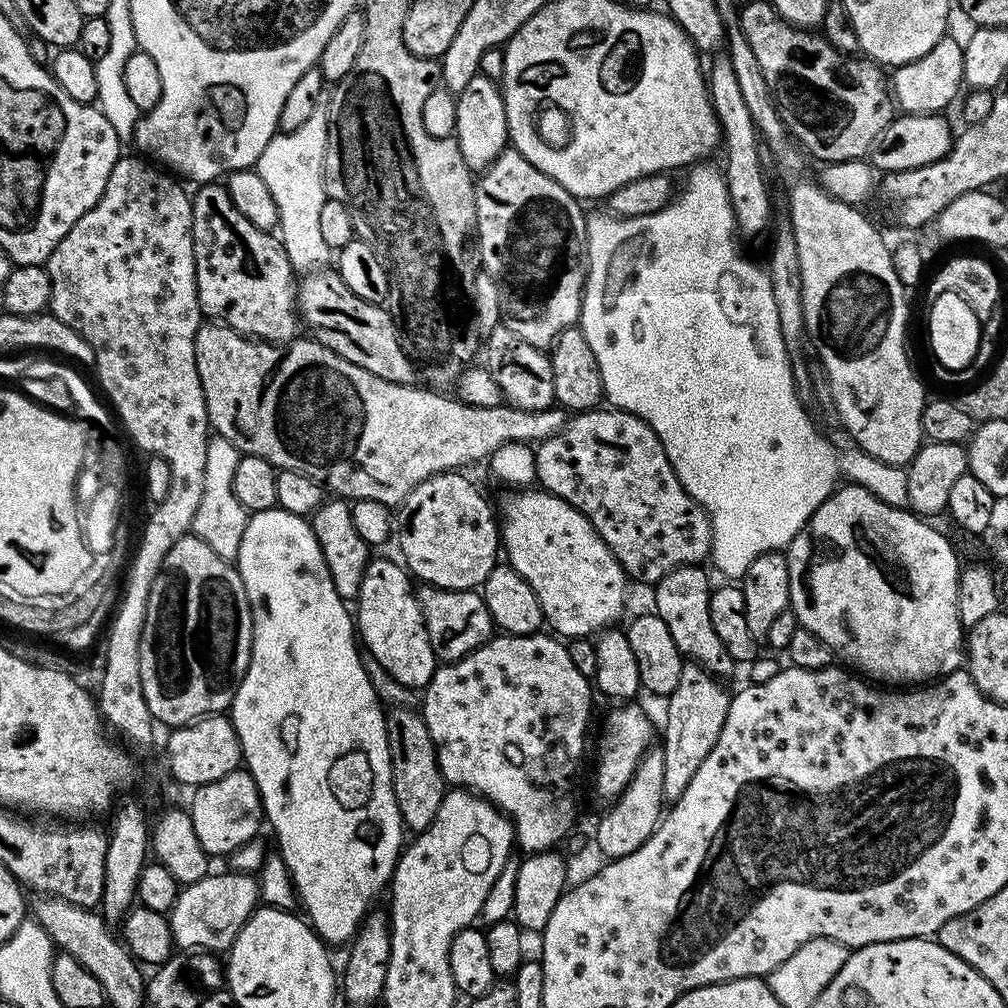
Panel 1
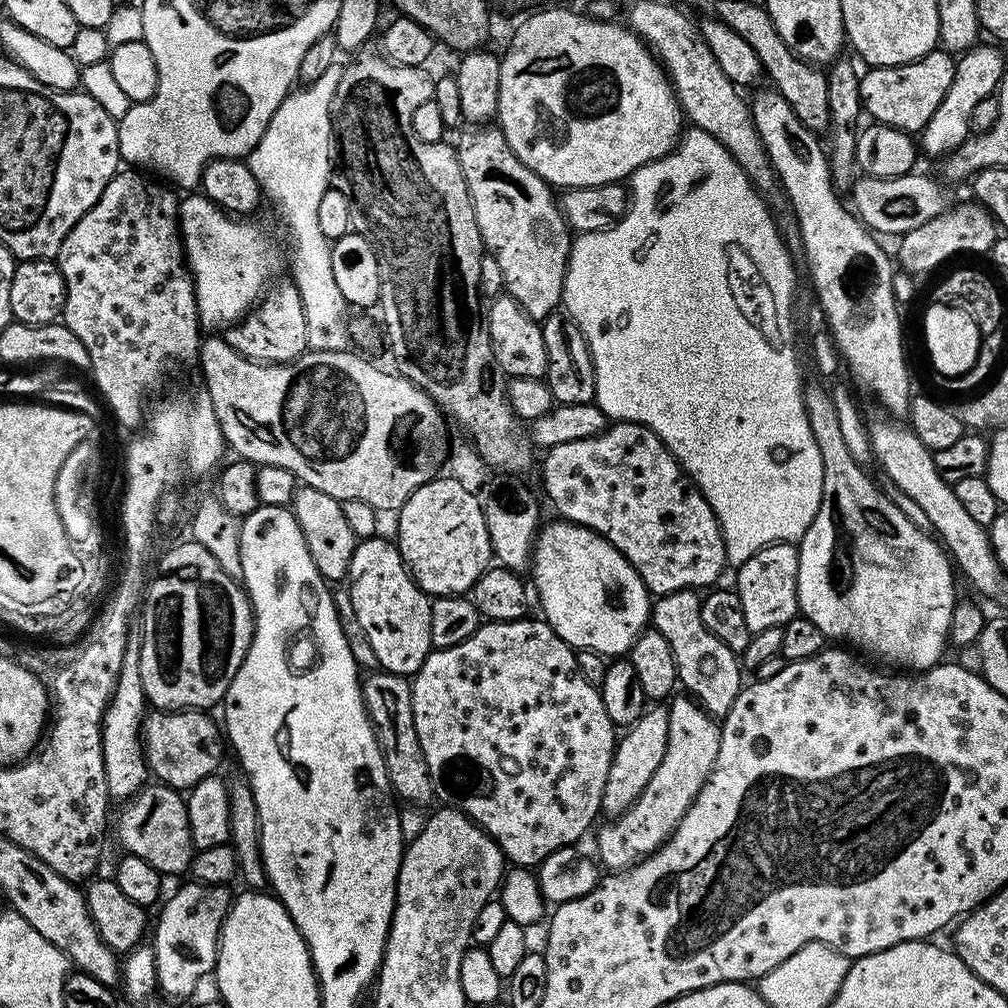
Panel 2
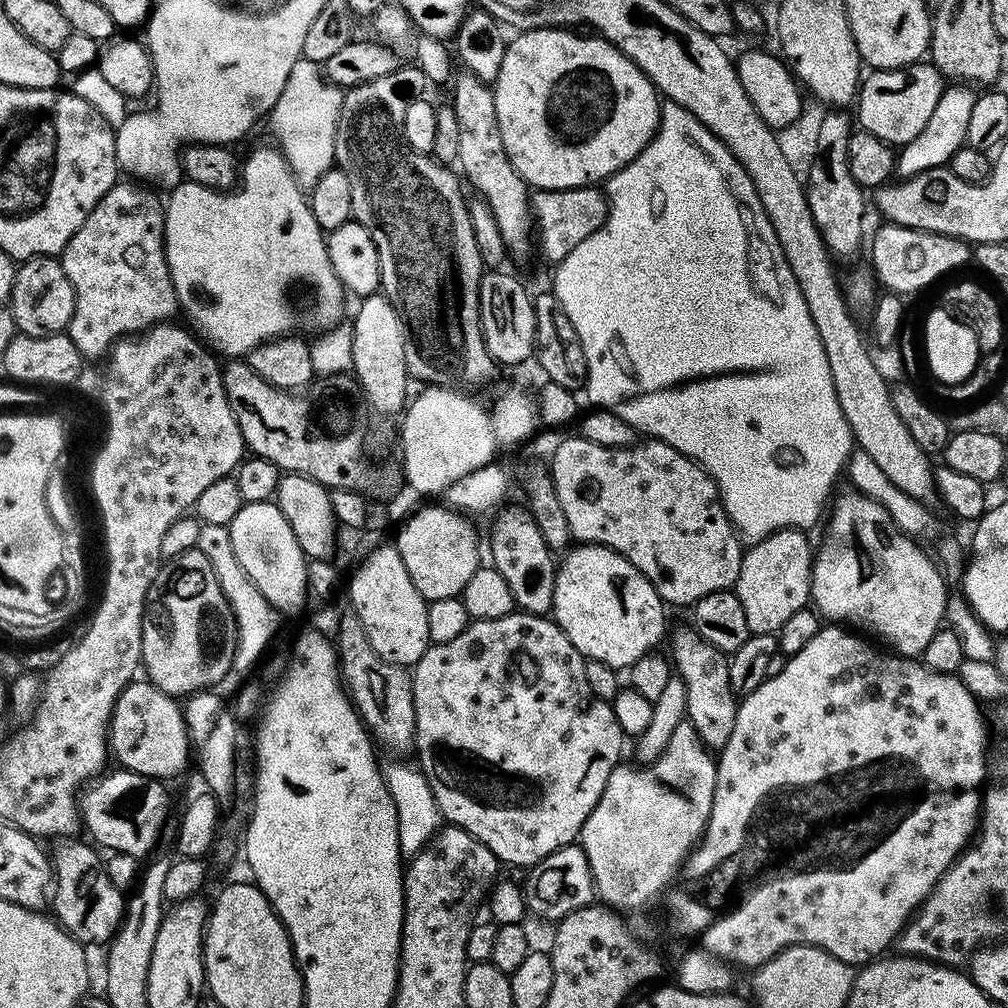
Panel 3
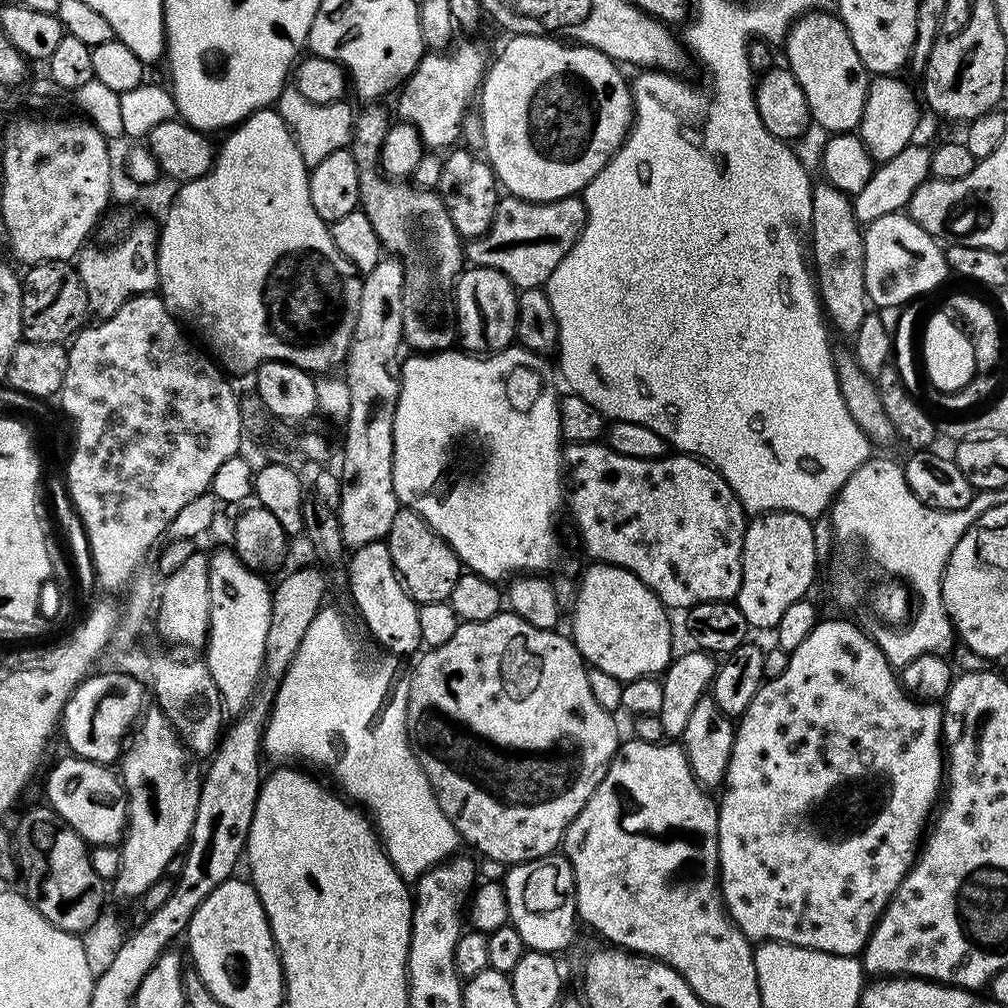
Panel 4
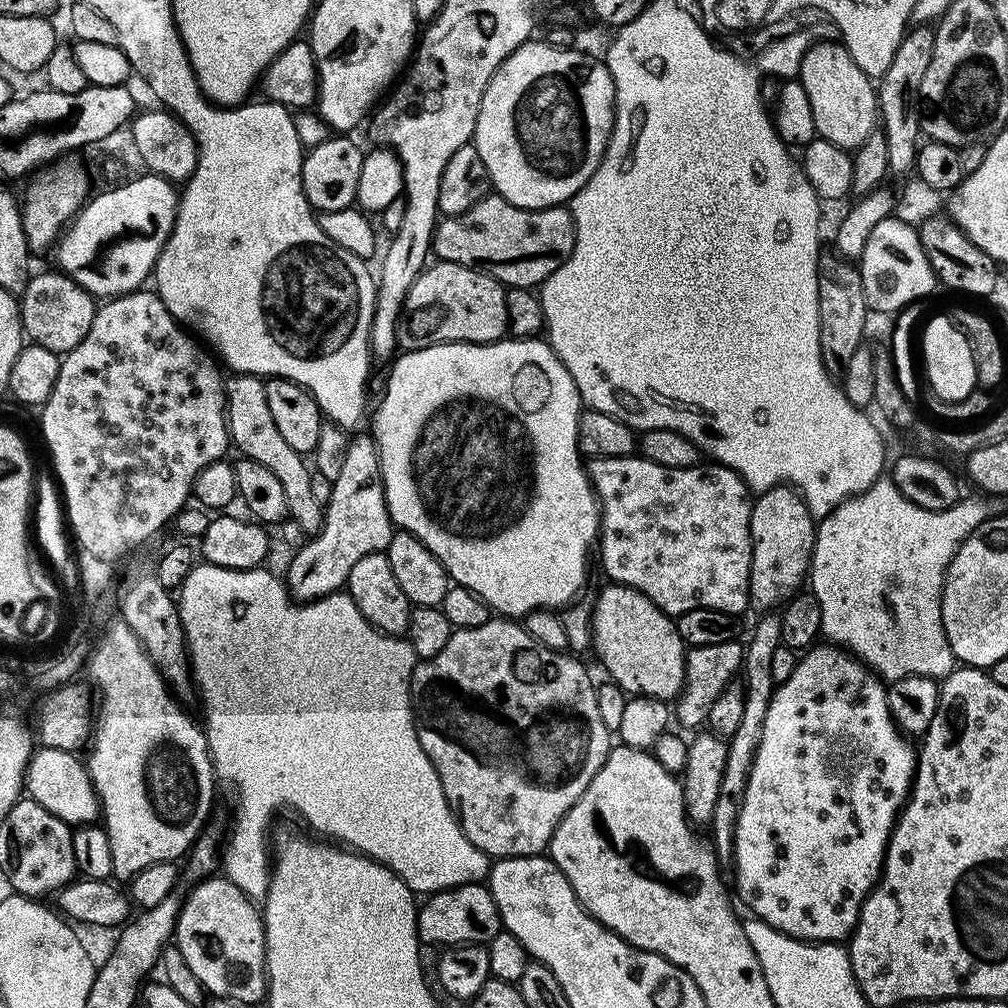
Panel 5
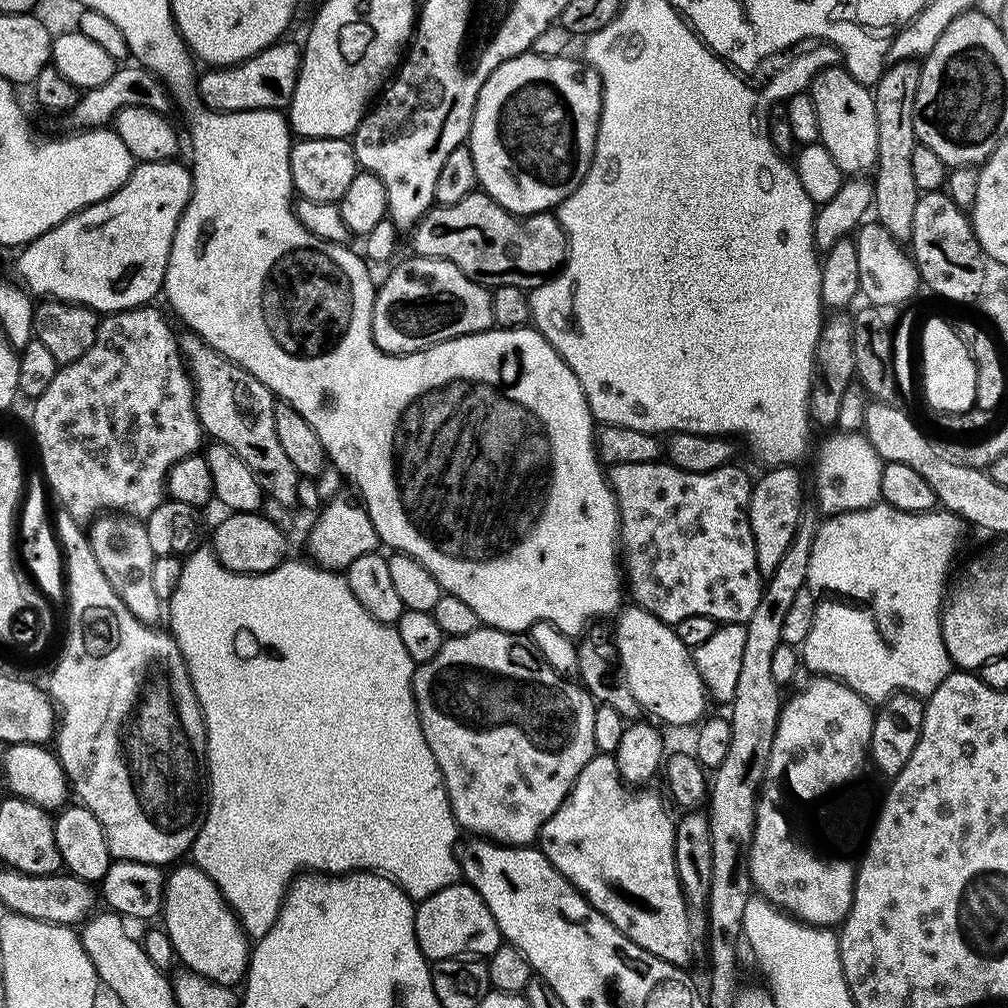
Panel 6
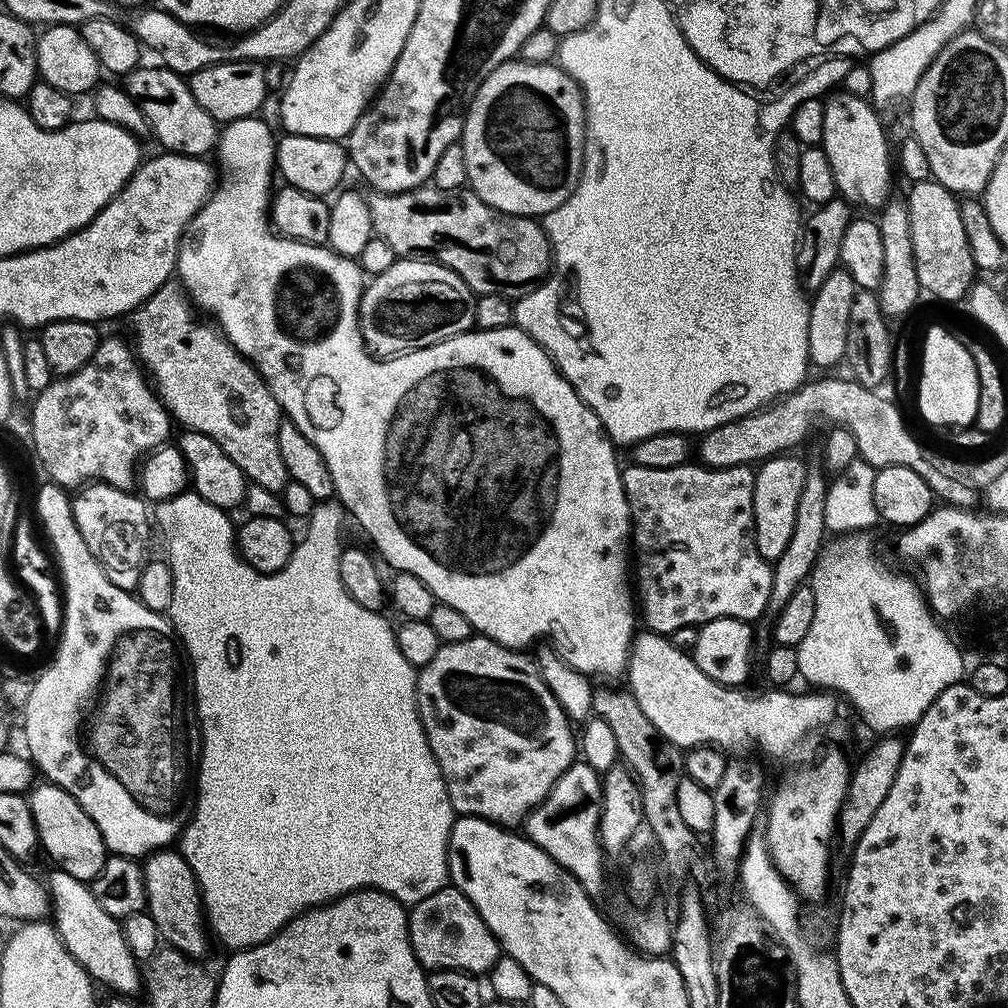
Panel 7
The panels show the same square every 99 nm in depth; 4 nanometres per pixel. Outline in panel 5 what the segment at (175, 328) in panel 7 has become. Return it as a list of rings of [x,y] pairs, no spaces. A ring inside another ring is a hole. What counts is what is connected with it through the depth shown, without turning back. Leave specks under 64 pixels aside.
[[[232,374],[227,377],[224,386],[224,407],[228,417],[229,441],[240,451],[241,457],[256,460],[266,470],[278,478],[282,486],[282,494],[286,494],[287,515],[302,526],[308,534],[320,531],[324,523],[325,505],[319,504],[310,491],[312,472],[304,465],[305,457],[301,453],[290,450],[290,446],[282,438],[278,426],[274,426],[274,417],[270,414],[270,406],[266,403],[265,381],[259,376]]]

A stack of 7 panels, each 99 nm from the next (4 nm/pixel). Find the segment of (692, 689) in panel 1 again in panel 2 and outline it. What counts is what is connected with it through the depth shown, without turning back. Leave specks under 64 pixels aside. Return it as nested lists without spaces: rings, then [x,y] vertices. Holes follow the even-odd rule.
[[[677,695],[675,700],[676,704],[667,705],[670,738],[662,766],[654,770],[654,778],[646,782],[646,790],[642,790],[639,798],[621,816],[615,817],[614,822],[608,822],[596,836],[596,848],[600,851],[599,863],[603,867],[605,864],[608,870],[627,870],[645,856],[657,852],[670,839],[672,832],[682,822],[686,810],[690,810],[695,802],[696,795],[704,789],[718,758],[720,724],[717,717],[709,714],[687,695]]]

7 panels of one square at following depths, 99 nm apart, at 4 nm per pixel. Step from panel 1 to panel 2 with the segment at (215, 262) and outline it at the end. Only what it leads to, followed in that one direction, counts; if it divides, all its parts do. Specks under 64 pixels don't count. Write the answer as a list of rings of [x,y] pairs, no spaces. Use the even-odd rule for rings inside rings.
[[[292,282],[286,284],[273,283],[260,297],[258,303],[243,318],[237,320],[223,333],[223,340],[231,348],[238,350],[247,360],[253,360],[259,364],[289,364],[297,360],[303,352],[309,351],[306,338],[306,315],[303,314],[302,298],[299,290]]]

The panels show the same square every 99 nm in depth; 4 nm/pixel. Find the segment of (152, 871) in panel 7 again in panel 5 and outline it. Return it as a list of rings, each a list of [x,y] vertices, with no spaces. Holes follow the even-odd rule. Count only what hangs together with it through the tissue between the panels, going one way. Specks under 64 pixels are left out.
[[[213,874],[195,885],[192,893],[184,896],[184,905],[180,908],[180,917],[176,923],[174,943],[182,950],[182,958],[194,970],[205,993],[221,1000],[233,1000],[242,1006],[256,1004],[265,999],[268,991],[268,978],[264,970],[264,922],[262,912],[248,895],[234,882],[220,874]]]

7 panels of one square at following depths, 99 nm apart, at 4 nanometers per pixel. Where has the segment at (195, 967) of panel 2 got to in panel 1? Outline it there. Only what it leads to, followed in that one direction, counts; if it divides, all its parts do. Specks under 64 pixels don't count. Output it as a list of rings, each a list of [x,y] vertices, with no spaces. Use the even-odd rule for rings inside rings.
[[[225,870],[226,872],[220,872],[215,876],[215,874],[209,874],[203,876],[198,882],[193,884],[185,884],[181,887],[180,895],[176,897],[172,911],[168,916],[168,924],[172,928],[172,943],[177,949],[180,950],[203,950],[206,952],[211,952],[213,954],[224,954],[231,949],[233,942],[236,941],[236,936],[242,930],[242,926],[251,918],[252,913],[256,911],[258,907],[258,901],[260,900],[260,886],[255,875],[249,874],[247,872],[238,872],[233,870]]]

